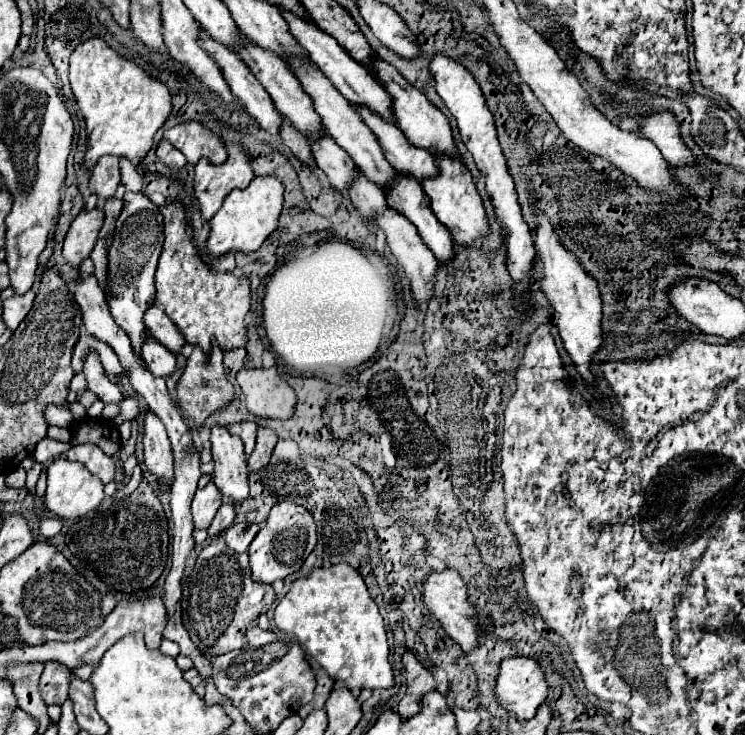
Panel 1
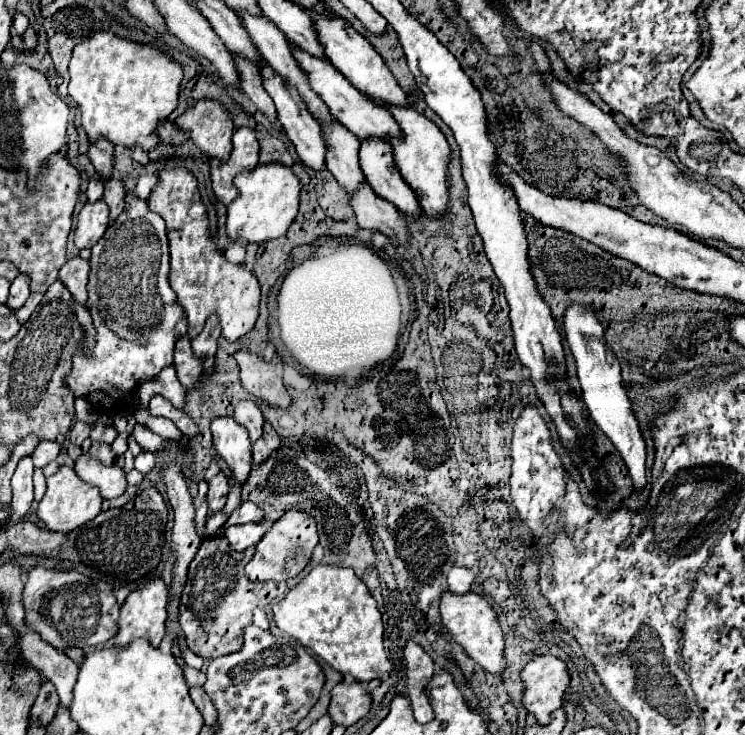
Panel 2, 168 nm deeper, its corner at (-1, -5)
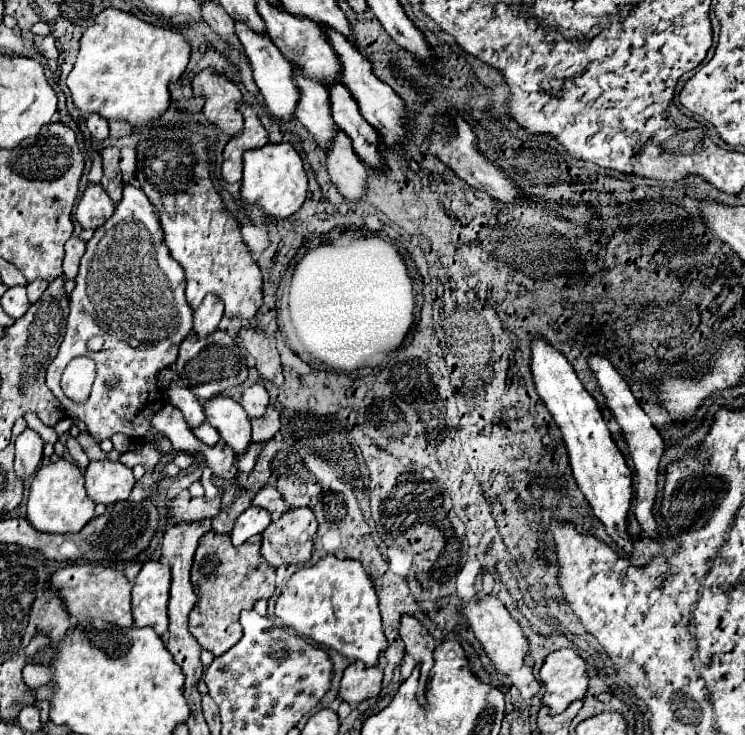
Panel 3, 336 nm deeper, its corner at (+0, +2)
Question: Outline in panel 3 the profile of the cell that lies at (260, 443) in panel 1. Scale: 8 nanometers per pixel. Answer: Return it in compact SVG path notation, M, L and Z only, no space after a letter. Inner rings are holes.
M270 404L260 418L252 418L252 442L266 442L280 430L280 412Z

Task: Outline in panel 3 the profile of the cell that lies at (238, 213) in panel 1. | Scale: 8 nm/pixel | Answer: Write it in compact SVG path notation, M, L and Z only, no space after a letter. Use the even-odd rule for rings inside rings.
M292 142L266 144L262 148L248 150L244 156L244 178L242 178L242 200L258 204L266 214L274 218L292 216L306 200L308 180L302 168L302 158Z

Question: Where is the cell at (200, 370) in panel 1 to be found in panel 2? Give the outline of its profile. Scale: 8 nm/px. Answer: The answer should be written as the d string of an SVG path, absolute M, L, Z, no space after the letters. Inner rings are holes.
M211 317L207 321L207 327L199 333L199 337L195 337L191 341L191 347L193 347L193 353L199 355L201 359L215 359L217 355L217 339L221 335L219 331L219 321L215 317Z

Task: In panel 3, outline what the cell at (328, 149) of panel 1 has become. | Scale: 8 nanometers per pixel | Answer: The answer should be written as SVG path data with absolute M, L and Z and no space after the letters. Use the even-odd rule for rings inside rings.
M234 22L234 28L236 28L236 36L240 38L240 42L244 46L246 56L250 58L252 72L254 72L254 82L262 90L262 96L266 100L268 110L280 120L292 120L294 118L294 108L298 104L298 88L294 84L294 68L292 68L292 64L282 56L282 52L278 52L274 42L266 34L254 32L252 28L248 28L242 22Z

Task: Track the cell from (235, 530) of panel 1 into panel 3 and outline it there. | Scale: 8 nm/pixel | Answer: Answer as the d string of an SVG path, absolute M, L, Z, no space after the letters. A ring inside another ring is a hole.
M250 506L246 512L242 512L234 524L234 530L232 530L232 542L236 546L244 544L248 538L256 536L256 534L262 534L268 524L272 522L270 518L270 512L266 508L260 508L260 506Z

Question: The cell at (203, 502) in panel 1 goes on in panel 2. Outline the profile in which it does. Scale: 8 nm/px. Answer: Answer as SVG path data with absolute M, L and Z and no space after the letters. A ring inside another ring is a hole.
M217 473L215 479L209 481L209 493L207 493L207 503L209 503L209 513L211 515L225 507L227 493L229 493L229 483L227 483L225 473Z

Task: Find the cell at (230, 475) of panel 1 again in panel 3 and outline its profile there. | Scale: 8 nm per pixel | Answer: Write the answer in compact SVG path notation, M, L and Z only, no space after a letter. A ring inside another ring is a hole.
M214 396L204 404L206 420L220 432L222 440L240 456L250 444L250 420L244 408L226 396Z

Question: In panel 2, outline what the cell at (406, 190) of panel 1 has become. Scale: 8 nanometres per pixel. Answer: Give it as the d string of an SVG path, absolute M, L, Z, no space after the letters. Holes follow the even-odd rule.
M367 139L361 143L359 161L363 163L363 173L371 189L385 201L393 203L401 213L415 219L421 217L421 207L415 191L401 177L399 167L393 157L393 147L389 143L379 143L379 139Z

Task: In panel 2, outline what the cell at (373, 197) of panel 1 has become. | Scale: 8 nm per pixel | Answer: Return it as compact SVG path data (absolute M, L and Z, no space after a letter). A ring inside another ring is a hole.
M341 123L339 127L323 127L327 139L327 169L335 175L337 183L347 191L355 193L363 183L365 175L359 163L359 139L351 135Z

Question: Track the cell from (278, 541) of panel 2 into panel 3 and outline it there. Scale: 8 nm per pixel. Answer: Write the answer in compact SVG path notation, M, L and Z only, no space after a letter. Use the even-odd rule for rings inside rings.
M292 508L274 520L262 534L262 556L270 566L290 566L310 560L316 518L308 508Z

